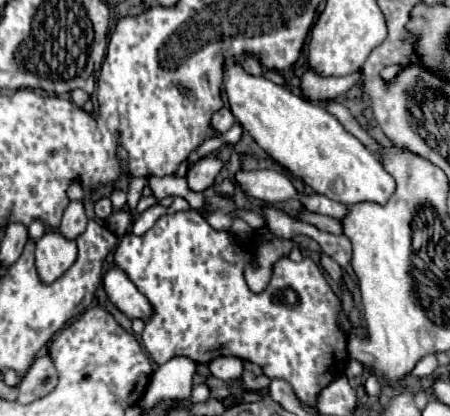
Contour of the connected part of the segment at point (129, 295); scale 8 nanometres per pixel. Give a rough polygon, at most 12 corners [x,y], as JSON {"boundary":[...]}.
{"boundary":[[111,265],[103,275],[109,301],[129,319],[145,321],[149,301],[125,271]]}

